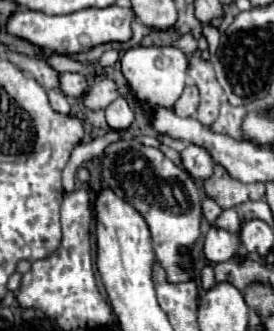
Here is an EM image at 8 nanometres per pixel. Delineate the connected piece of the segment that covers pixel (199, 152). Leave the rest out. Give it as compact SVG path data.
M190 143L182 153L182 165L186 167L186 171L192 177L200 177L200 179L208 179L212 175L214 169L214 161L208 149Z

